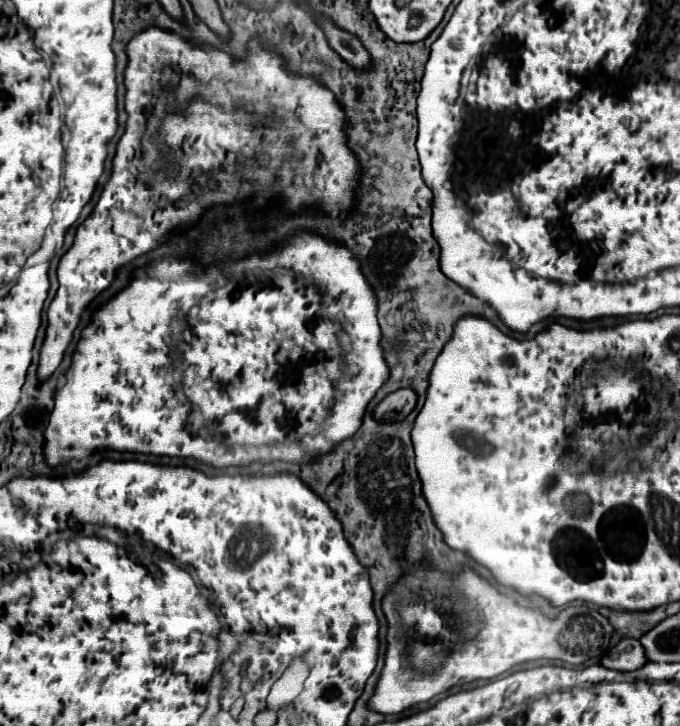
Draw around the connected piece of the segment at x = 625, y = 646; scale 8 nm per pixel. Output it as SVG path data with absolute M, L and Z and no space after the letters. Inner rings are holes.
M621 640L615 648L611 648L603 658L601 664L613 670L623 670L623 672L631 672L641 668L643 664L647 664L647 654L645 648L639 640Z

